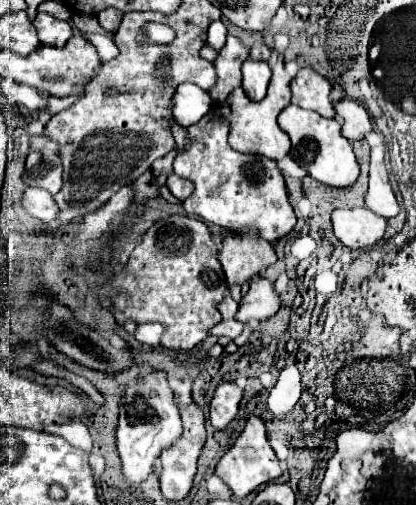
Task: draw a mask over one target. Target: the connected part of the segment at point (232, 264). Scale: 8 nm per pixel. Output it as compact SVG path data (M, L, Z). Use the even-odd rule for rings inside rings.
M229 233L219 251L219 263L227 275L229 285L243 285L259 275L263 265L273 265L277 261L273 245L255 239L255 235Z

